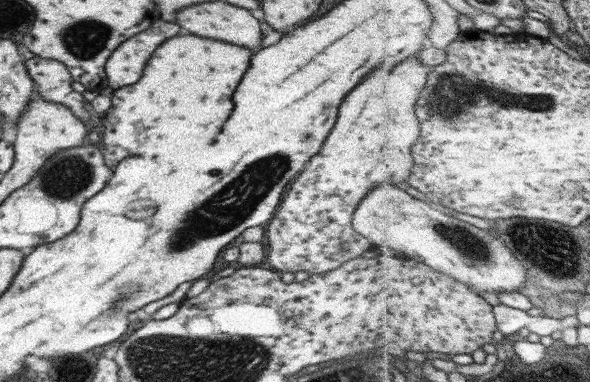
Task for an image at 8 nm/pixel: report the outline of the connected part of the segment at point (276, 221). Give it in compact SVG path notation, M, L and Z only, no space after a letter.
M417 57L405 59L395 69L375 67L365 75L349 95L343 97L341 109L337 111L337 121L329 131L327 139L321 143L319 152L309 158L302 171L287 185L285 197L272 213L265 227L267 263L277 271L295 273L305 271L309 275L325 273L339 267L344 261L375 252L369 240L357 235L351 227L355 205L362 201L379 185L401 185L409 179L413 169L411 147L419 139L421 127L415 115L415 103L427 83L431 67L421 63Z

